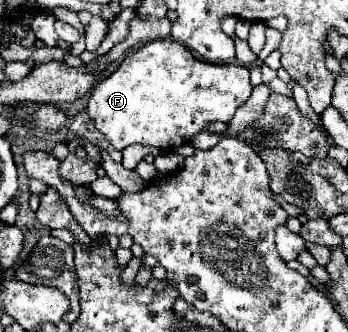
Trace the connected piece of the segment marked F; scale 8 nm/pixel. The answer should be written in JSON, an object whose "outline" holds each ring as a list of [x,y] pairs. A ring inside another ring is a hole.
{"outline":[[[154,40],[136,52],[128,54],[124,62],[106,80],[96,84],[88,100],[88,116],[96,130],[108,140],[116,150],[124,150],[130,144],[156,146],[162,150],[172,150],[188,144],[196,134],[206,130],[212,122],[230,122],[236,108],[242,106],[252,94],[250,70],[242,64],[210,64],[198,60],[190,50],[174,40]]]}

